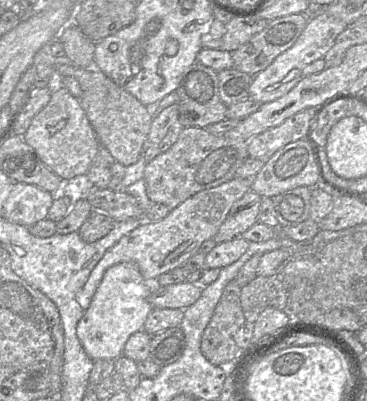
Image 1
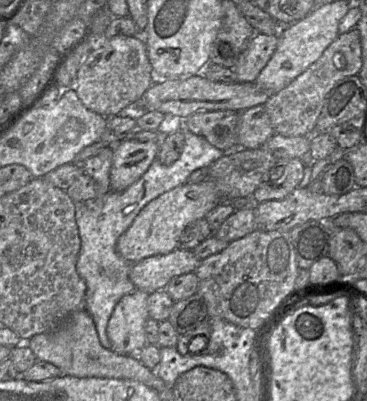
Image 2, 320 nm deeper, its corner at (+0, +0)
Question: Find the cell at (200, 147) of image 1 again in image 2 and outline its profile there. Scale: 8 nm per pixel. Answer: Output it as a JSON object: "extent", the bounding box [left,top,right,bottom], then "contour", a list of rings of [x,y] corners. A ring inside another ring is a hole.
{"extent":[117,178,221,263],"contour":[[[208,178],[199,183],[184,183],[151,200],[135,217],[131,226],[118,238],[117,253],[130,263],[168,254],[175,250],[184,229],[191,223],[205,218],[221,198],[215,182]]]}

